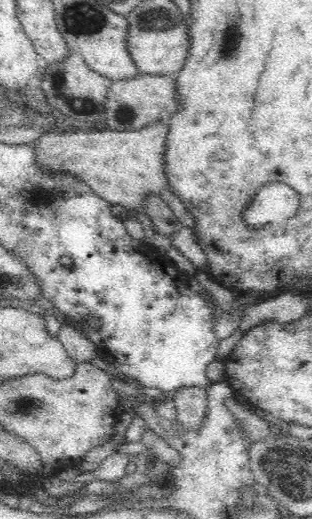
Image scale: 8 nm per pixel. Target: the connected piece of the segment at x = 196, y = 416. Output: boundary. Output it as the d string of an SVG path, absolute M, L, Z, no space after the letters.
M187 386L172 393L171 397L176 408L176 419L172 423L185 431L199 431L204 426L207 412L207 390Z

